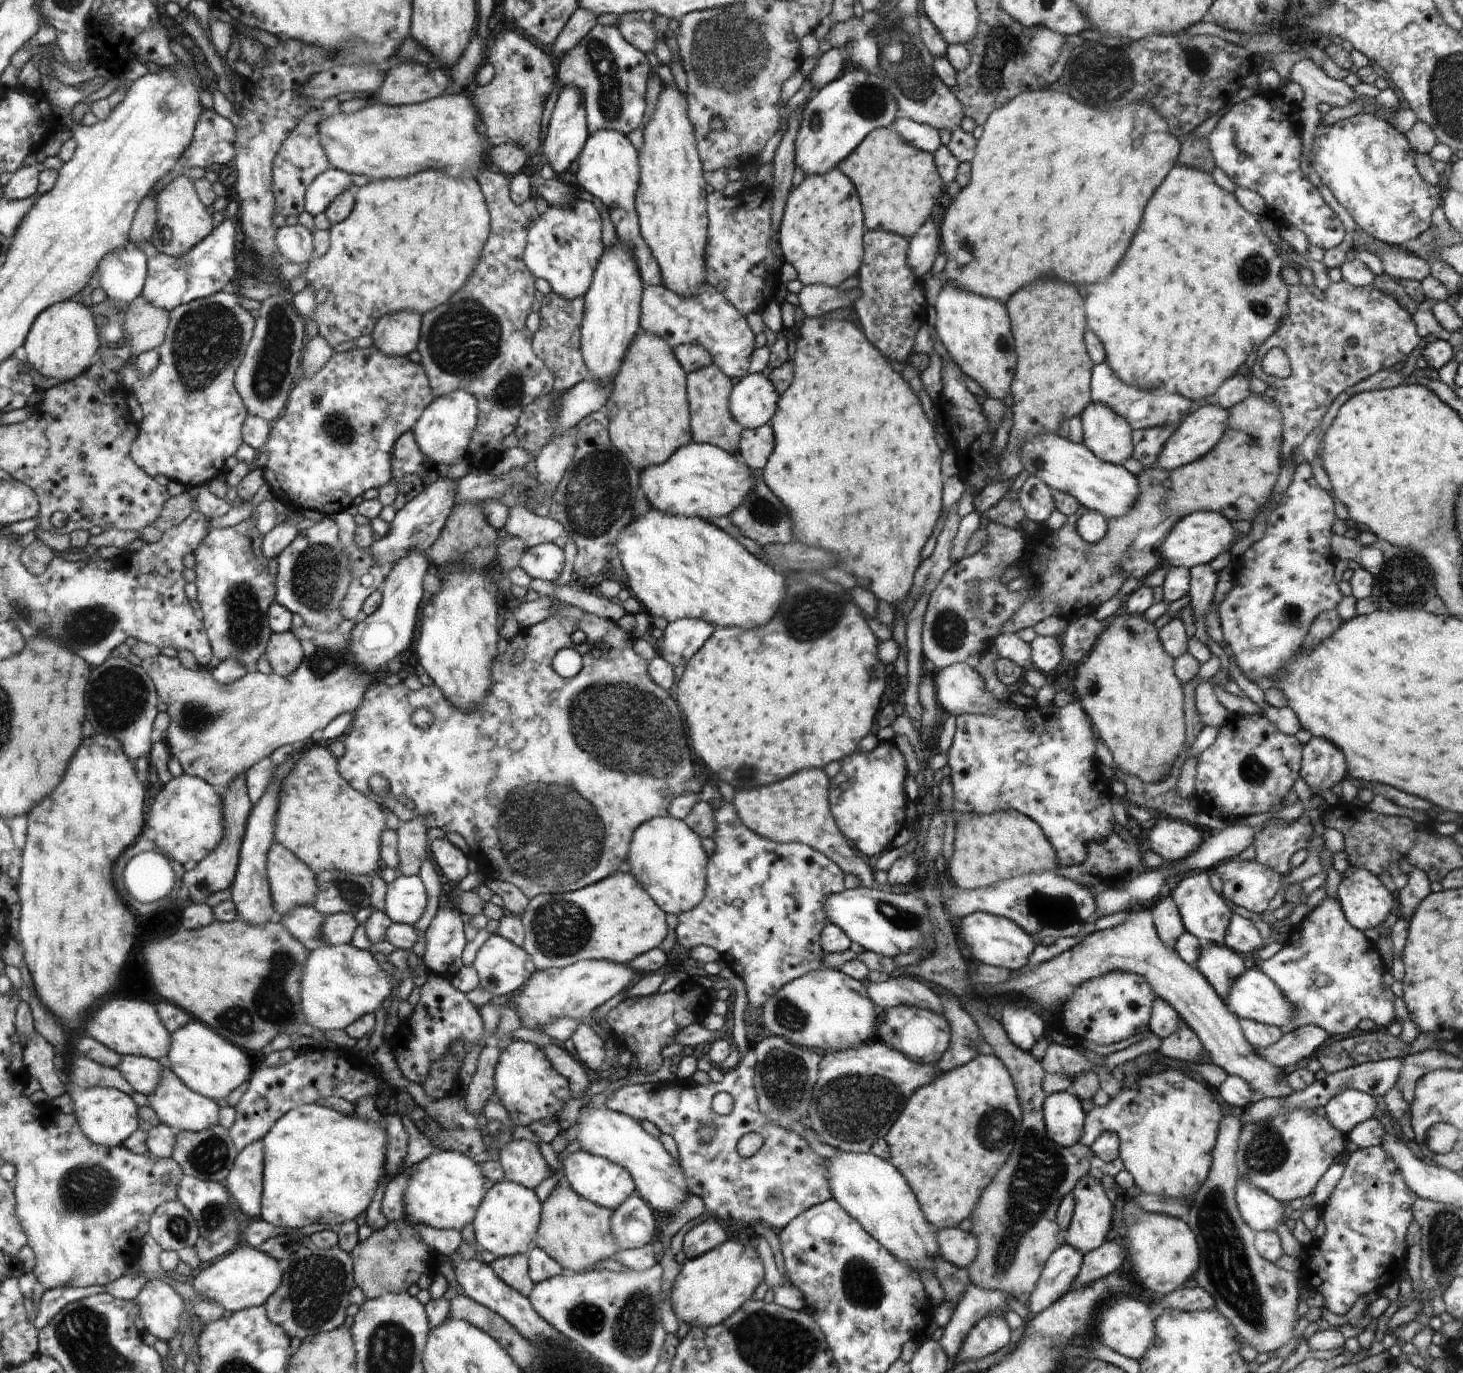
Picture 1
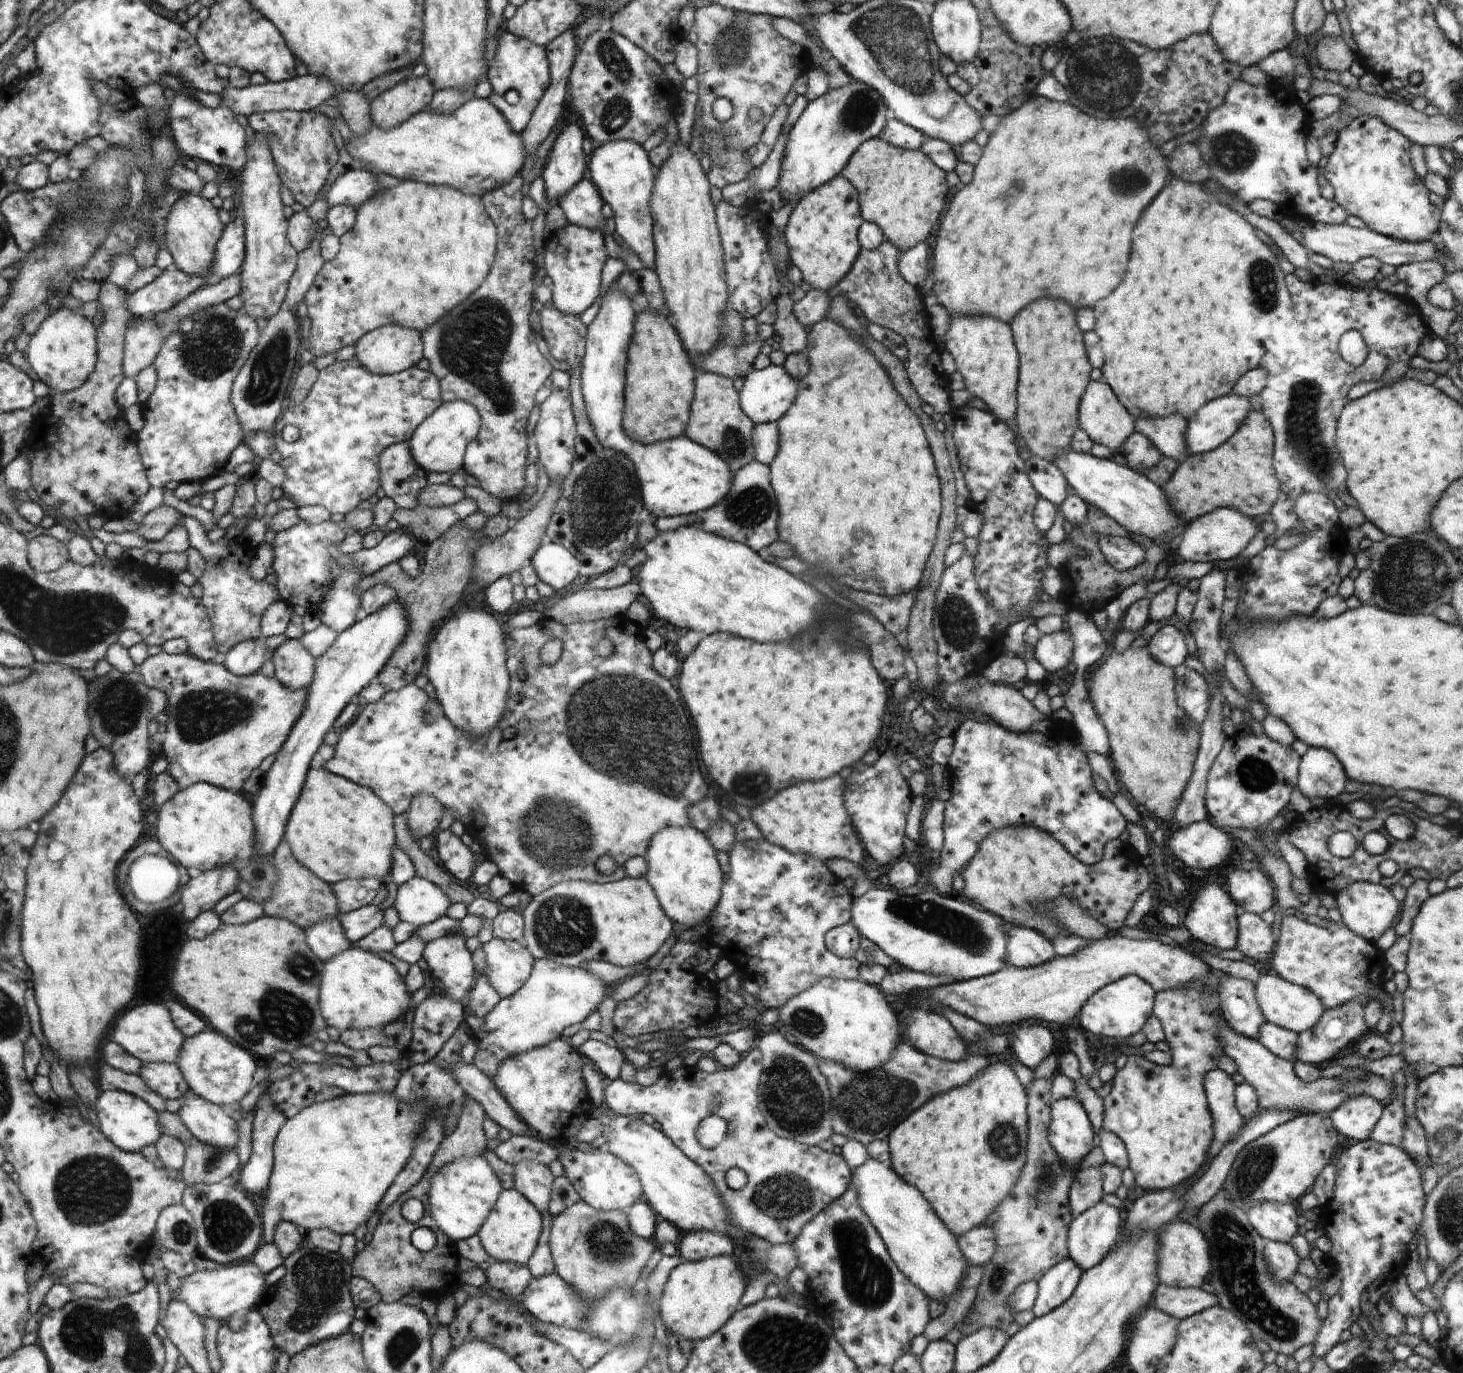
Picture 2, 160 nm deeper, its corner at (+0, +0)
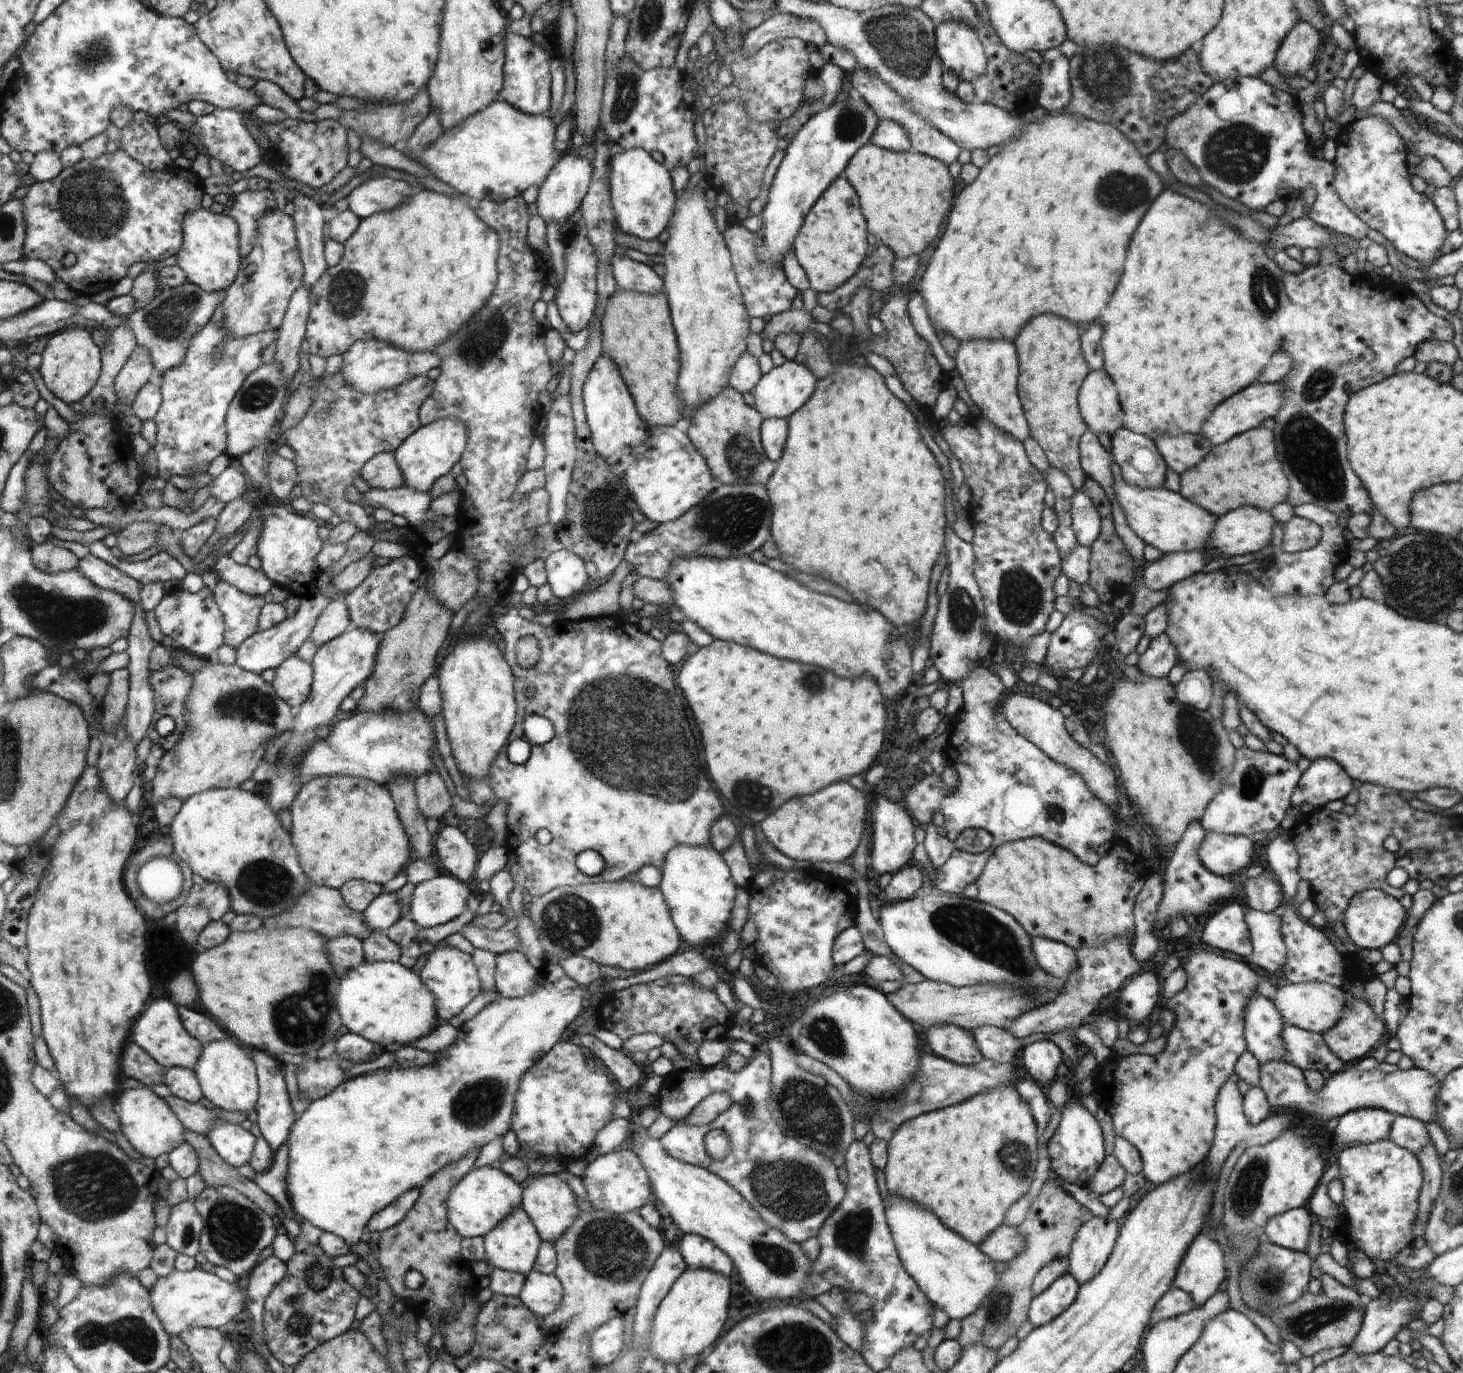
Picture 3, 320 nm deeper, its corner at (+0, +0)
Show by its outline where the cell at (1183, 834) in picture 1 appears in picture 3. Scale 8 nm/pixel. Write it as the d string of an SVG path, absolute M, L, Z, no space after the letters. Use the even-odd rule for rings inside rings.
M1205 833L1199 857L1202 864L1216 876L1230 876L1253 864L1254 844L1252 838L1243 835Z

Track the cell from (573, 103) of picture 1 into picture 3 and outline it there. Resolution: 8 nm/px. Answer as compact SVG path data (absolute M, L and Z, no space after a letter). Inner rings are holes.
M574 149L564 152L563 156L556 162L555 168L552 168L548 174L547 180L542 182L538 190L538 215L544 223L557 222L562 218L570 218L578 206L583 203L584 196L590 190L591 184L594 179L595 170L589 159L584 156L578 156L574 153Z

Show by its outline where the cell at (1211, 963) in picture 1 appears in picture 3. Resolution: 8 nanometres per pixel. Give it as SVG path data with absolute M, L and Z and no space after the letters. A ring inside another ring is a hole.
M1254 992L1244 1010L1244 1040L1259 1062L1289 1061L1282 1042L1284 1024L1272 1001Z

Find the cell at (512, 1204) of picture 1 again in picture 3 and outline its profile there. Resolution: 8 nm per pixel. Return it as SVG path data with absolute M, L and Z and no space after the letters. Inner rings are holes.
M518 1206L510 1216L506 1216L498 1226L483 1237L486 1262L491 1268L518 1272L527 1275L532 1271L539 1253L540 1244L543 1243L538 1230L532 1224L532 1218Z

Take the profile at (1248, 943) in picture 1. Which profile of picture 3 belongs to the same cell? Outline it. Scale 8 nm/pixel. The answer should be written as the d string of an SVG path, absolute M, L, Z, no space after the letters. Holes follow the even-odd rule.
M1246 909L1244 922L1252 944L1252 954L1246 961L1265 975L1282 970L1288 952L1281 936L1280 918L1273 913Z

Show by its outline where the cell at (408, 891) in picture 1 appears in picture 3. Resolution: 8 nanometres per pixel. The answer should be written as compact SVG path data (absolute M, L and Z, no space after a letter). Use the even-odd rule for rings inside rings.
M447 872L414 886L410 919L423 928L455 920L466 910L470 888Z

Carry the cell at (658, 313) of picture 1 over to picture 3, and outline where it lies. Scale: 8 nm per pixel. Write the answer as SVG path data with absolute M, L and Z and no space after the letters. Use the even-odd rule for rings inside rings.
M618 246L612 256L612 273L617 290L658 294L663 291L663 280L654 272L651 265L635 262L622 254L623 247Z

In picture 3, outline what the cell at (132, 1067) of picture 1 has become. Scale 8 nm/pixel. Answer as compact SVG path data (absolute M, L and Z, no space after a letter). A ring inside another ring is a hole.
M183 1067L168 1068L164 1072L164 1086L182 1100L191 1103L198 1103L203 1098L203 1092L200 1088L199 1080L196 1080L196 1073L192 1069Z

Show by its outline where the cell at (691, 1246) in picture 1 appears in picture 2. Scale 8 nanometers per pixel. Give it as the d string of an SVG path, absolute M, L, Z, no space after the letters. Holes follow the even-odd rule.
M690 1231L679 1239L677 1250L686 1261L701 1261L717 1256L732 1257L734 1246L726 1235L710 1231Z

